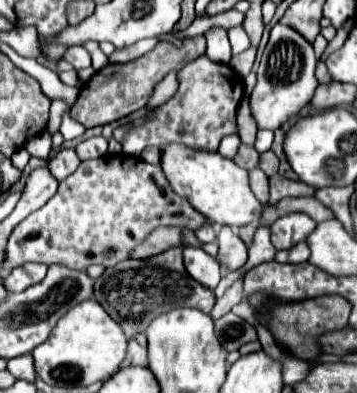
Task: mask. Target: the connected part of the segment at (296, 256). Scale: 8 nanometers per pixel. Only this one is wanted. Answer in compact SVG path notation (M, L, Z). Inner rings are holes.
M298 243L294 245L294 249L288 249L288 251L278 251L276 253L276 261L278 263L304 263L308 261L308 245L306 243Z

